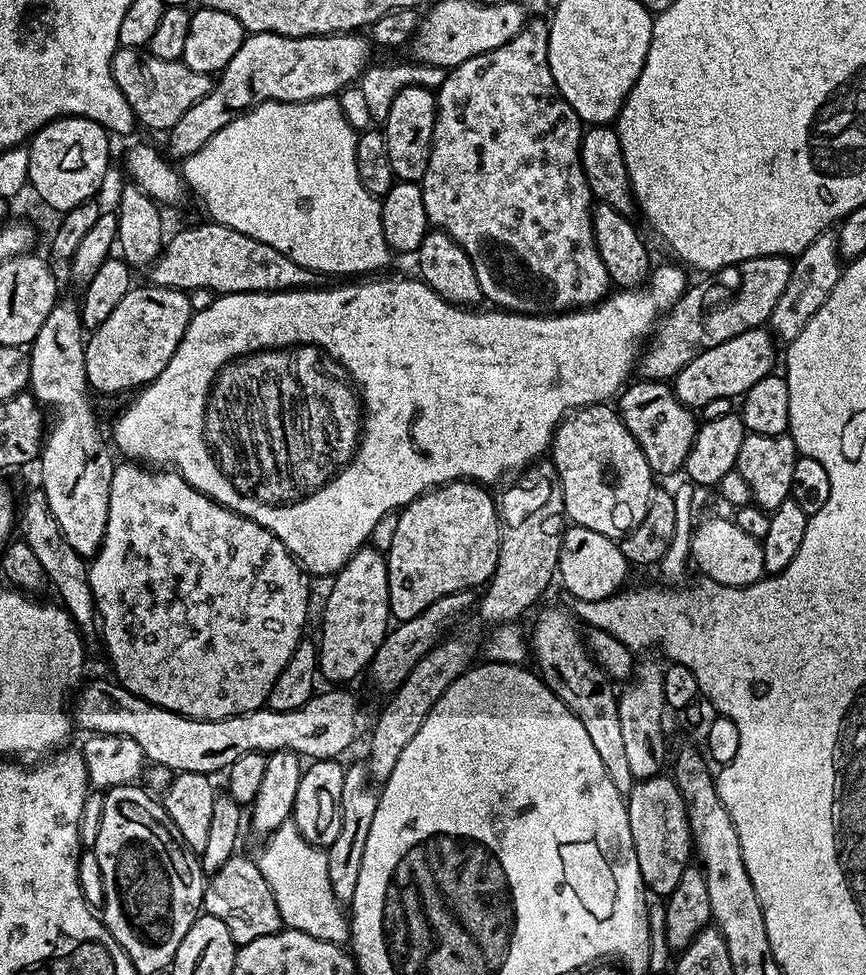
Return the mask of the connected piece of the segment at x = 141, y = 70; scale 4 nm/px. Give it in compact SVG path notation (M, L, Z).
M119 47L112 59L114 82L118 82L118 90L126 94L126 102L134 110L137 121L148 128L164 128L170 130L206 94L210 94L214 80L209 73L190 70L183 59L163 60L154 58L152 53L138 48Z

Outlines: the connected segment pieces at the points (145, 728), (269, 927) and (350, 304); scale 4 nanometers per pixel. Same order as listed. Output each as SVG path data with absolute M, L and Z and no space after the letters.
M89 679L75 693L70 704L70 715L75 727L85 728L88 734L122 735L133 739L141 747L145 761L152 763L153 760L169 768L172 774L223 773L237 758L242 758L242 754L251 752L295 752L297 756L309 761L334 760L343 757L343 752L360 735L363 737L373 722L370 712L368 716L367 710L352 692L320 690L305 704L298 706L298 710L279 712L265 706L221 720L199 720L174 710L166 710L162 706L154 706L146 702L146 698L123 688L115 679L107 679Z
M243 854L230 857L224 866L207 877L204 885L204 907L207 915L219 918L230 930L230 938L239 946L254 942L254 938L262 938L266 934L281 931L282 921L278 914L278 904L266 878L262 878L262 870L255 859Z
M671 263L660 264L657 268L655 265L651 269L650 283L647 286L641 286L635 290L616 290L605 296L595 306L559 314L529 314L527 312L505 312L503 310L488 310L492 312L465 310L461 305L451 304L443 300L437 292L430 290L430 286L419 278L413 278L413 280L364 278L359 282L337 283L340 284L337 288L313 286L311 288L294 288L291 292L230 292L220 294L213 299L210 306L206 306L206 310L193 312L186 334L182 338L178 350L174 350L174 358L170 358L170 362L166 362L166 370L162 370L162 374L158 374L158 378L154 378L133 395L136 397L133 398L132 404L117 418L116 425L112 428L112 436L110 432L110 440L115 451L119 455L120 452L124 455L121 457L132 462L139 462L145 466L155 466L160 470L177 472L186 482L190 482L190 486L194 486L194 490L206 494L211 500L226 506L231 512L238 513L242 518L250 518L250 522L258 522L258 526L270 530L270 534L274 534L274 538L278 538L278 542L282 542L282 546L286 546L288 553L295 558L296 563L304 569L305 573L311 574L313 577L316 575L331 578L342 570L342 566L346 566L346 562L350 562L350 558L356 551L365 547L371 541L374 526L378 526L378 522L382 518L386 518L386 514L404 508L412 500L417 500L424 492L429 492L431 488L441 488L444 484L449 484L455 480L467 480L481 486L492 486L495 480L502 479L507 472L512 472L511 474L519 473L521 470L537 463L551 449L552 435L556 433L556 428L564 421L565 416L578 408L611 401L629 383L630 377L628 375L634 372L637 367L639 352L646 338L651 336L652 329L656 327L656 321L672 305L678 302L678 298L682 298L685 288L690 283L689 277L684 277L685 269L679 263Z

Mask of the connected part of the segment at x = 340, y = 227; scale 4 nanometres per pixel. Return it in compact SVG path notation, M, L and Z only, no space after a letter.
M323 96L306 102L278 102L267 100L249 108L240 116L233 118L229 124L222 126L202 150L183 157L182 175L185 184L188 185L191 195L197 196L202 203L208 207L208 212L213 221L222 226L230 226L230 230L238 230L238 234L246 234L250 238L258 238L258 242L266 242L266 246L274 246L281 254L286 254L298 266L315 272L321 277L340 276L336 278L360 278L365 274L376 274L379 268L388 264L388 259L394 256L391 248L386 242L386 234L382 234L382 214L380 213L380 200L372 196L362 186L362 178L358 178L358 166L356 165L356 138L357 129L352 128L342 112L342 106L336 96Z

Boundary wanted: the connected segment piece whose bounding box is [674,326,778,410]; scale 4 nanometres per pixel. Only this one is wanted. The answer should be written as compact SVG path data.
M764 326L746 330L746 334L738 334L738 338L730 338L730 342L722 342L722 346L710 346L710 350L698 354L698 358L694 358L690 362L686 362L686 366L682 366L682 370L674 378L674 395L685 408L693 410L702 410L706 406L706 402L714 402L714 398L732 400L743 397L744 392L750 390L750 386L754 386L754 382L758 382L758 378L766 378L775 369L772 368L775 364L777 367L776 347L778 347L777 341L771 331Z

